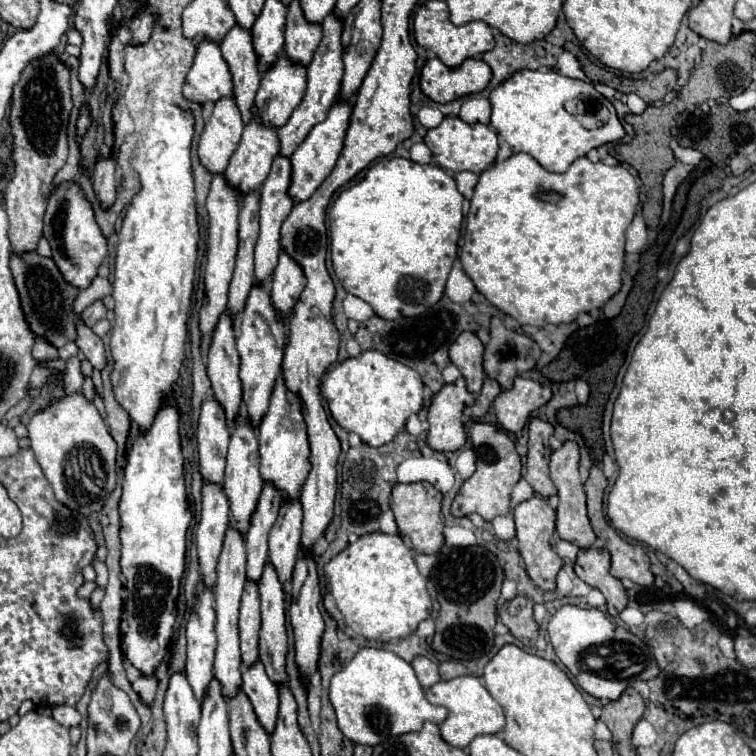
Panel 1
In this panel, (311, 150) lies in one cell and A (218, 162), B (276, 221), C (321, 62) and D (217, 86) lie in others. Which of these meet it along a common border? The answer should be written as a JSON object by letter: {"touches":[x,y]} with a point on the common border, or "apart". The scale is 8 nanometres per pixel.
{"A":"apart","B":{"touches":[290,181]},"C":{"touches":[313,127]},"D":"apart"}

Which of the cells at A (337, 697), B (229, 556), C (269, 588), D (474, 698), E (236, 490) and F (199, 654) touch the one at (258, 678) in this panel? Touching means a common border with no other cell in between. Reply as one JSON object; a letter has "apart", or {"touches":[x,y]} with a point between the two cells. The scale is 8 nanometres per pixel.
{"A":"apart","B":{"touches":[241,678]},"C":{"touches":[267,674]},"D":"apart","E":"apart","F":"apart"}

